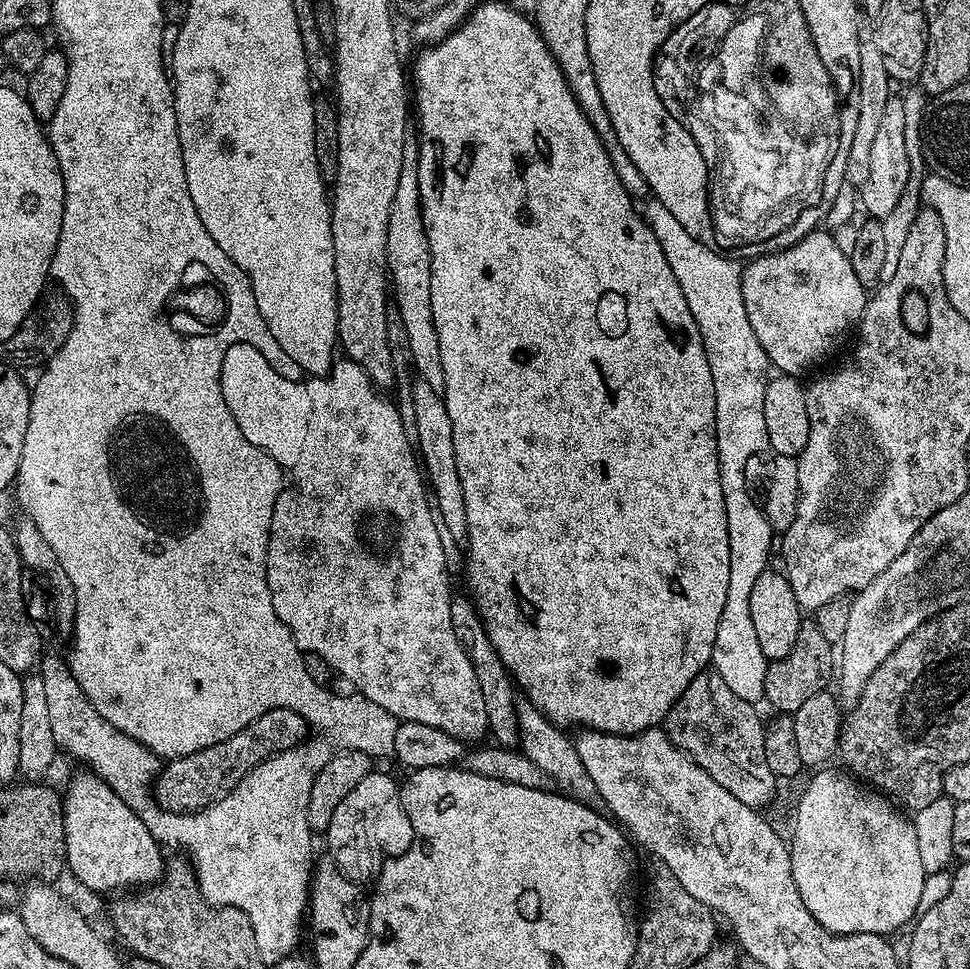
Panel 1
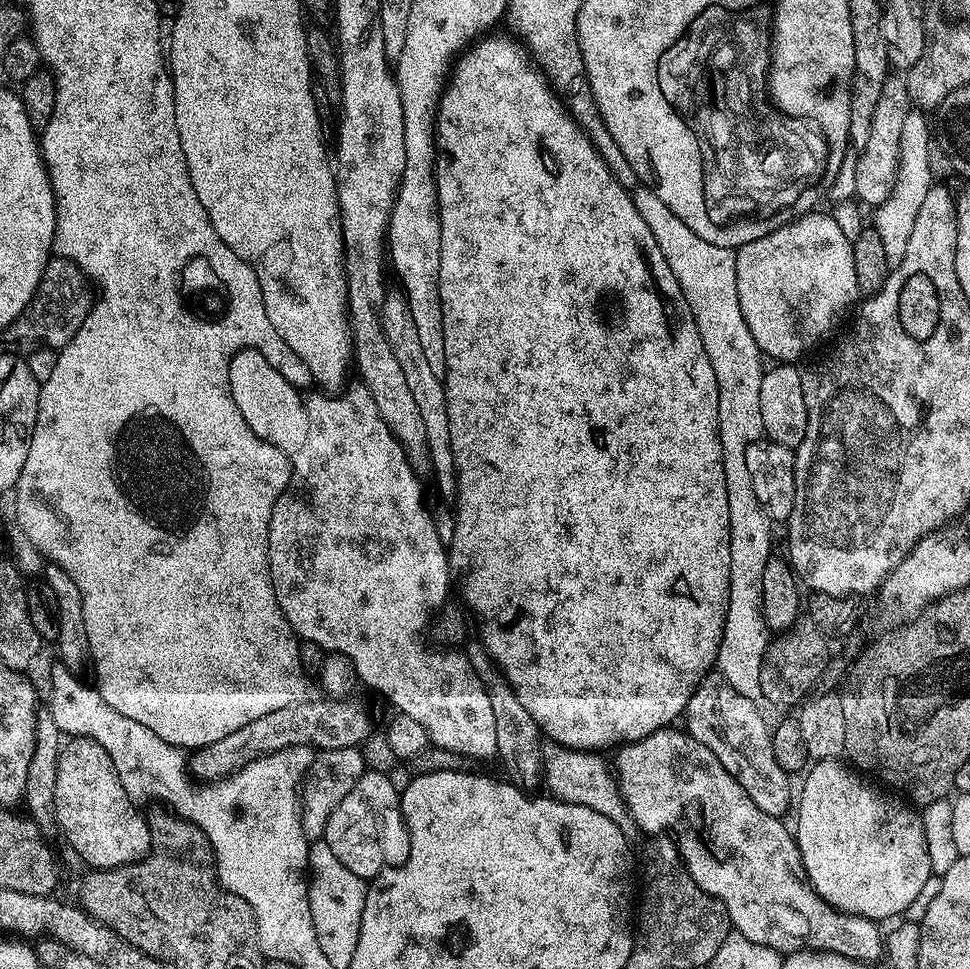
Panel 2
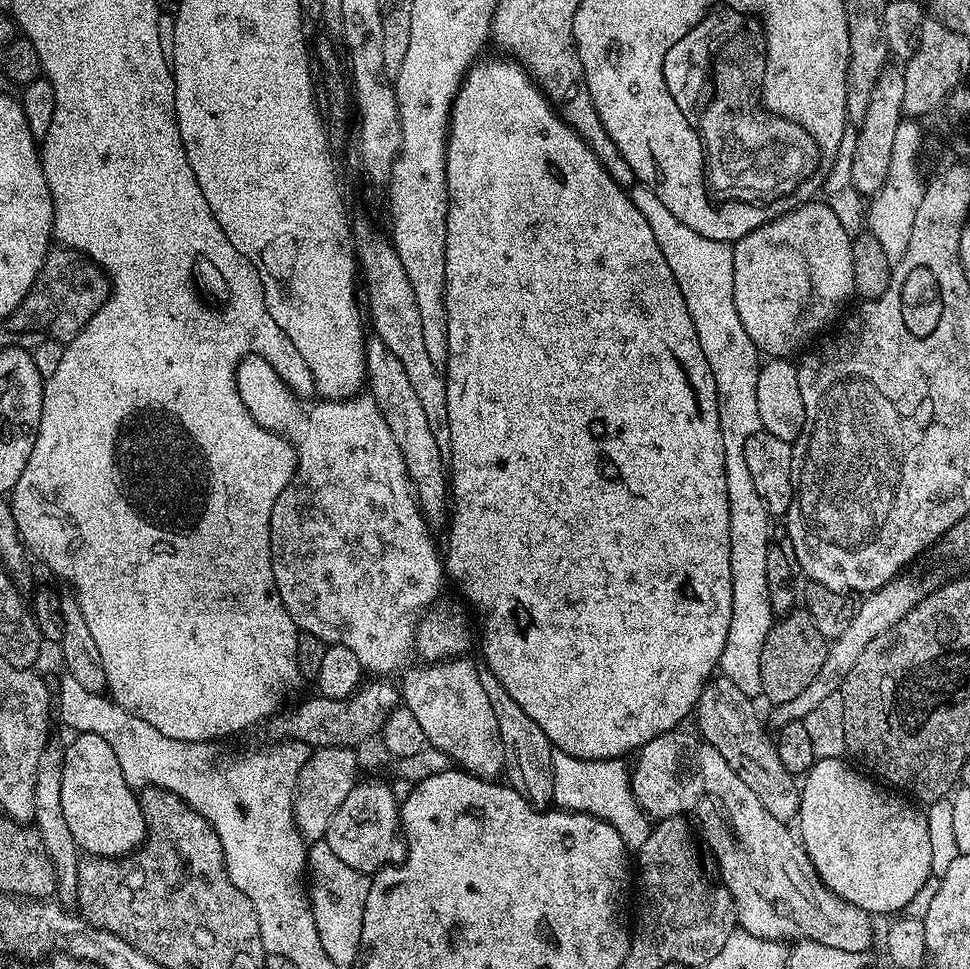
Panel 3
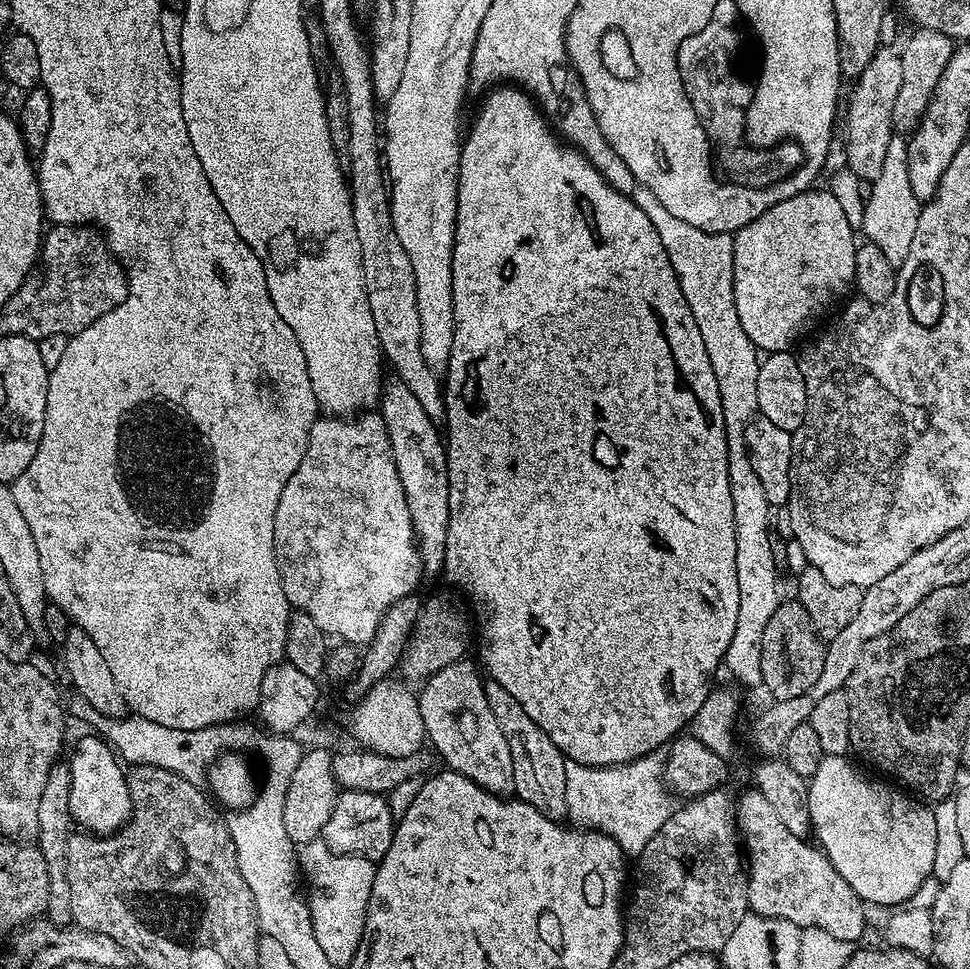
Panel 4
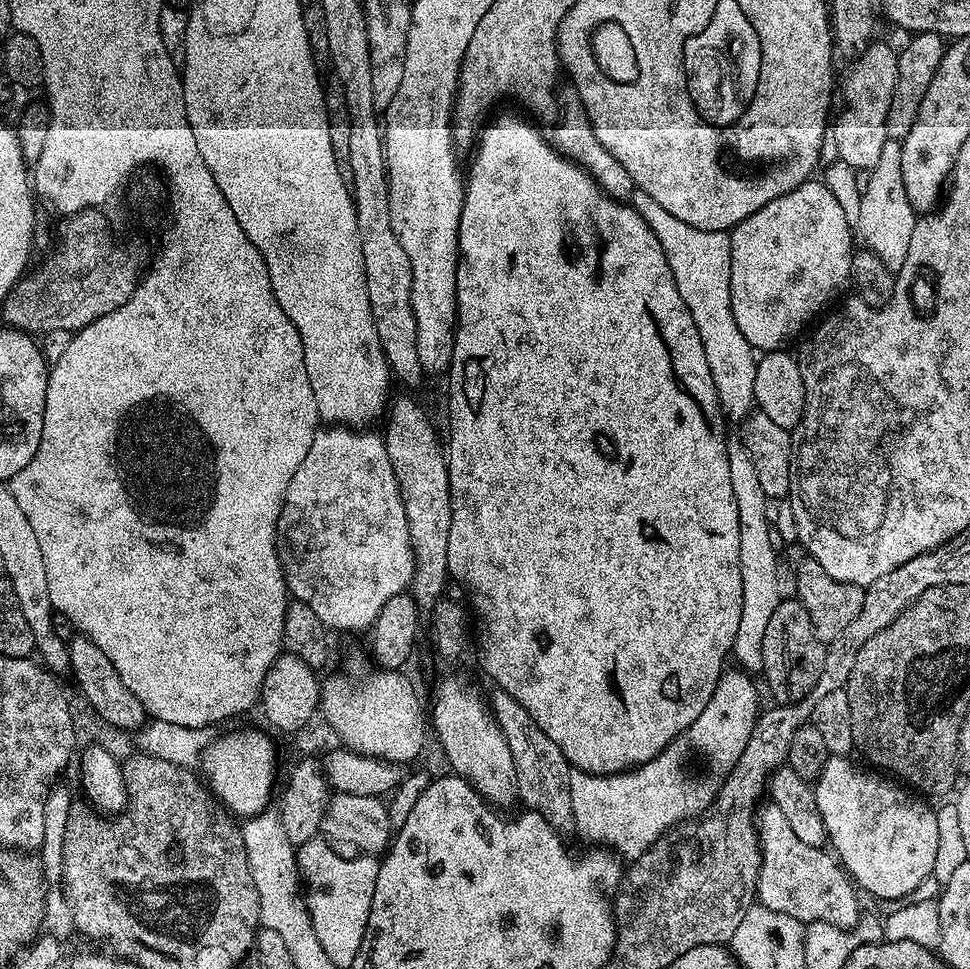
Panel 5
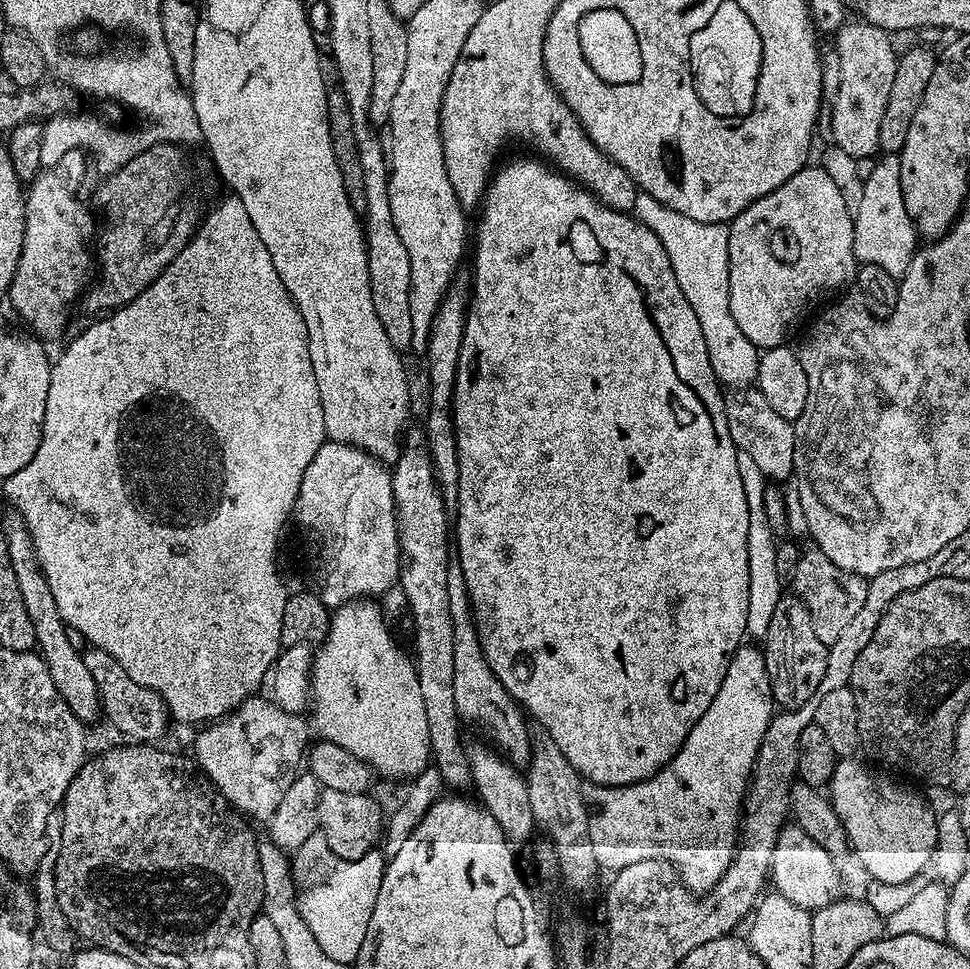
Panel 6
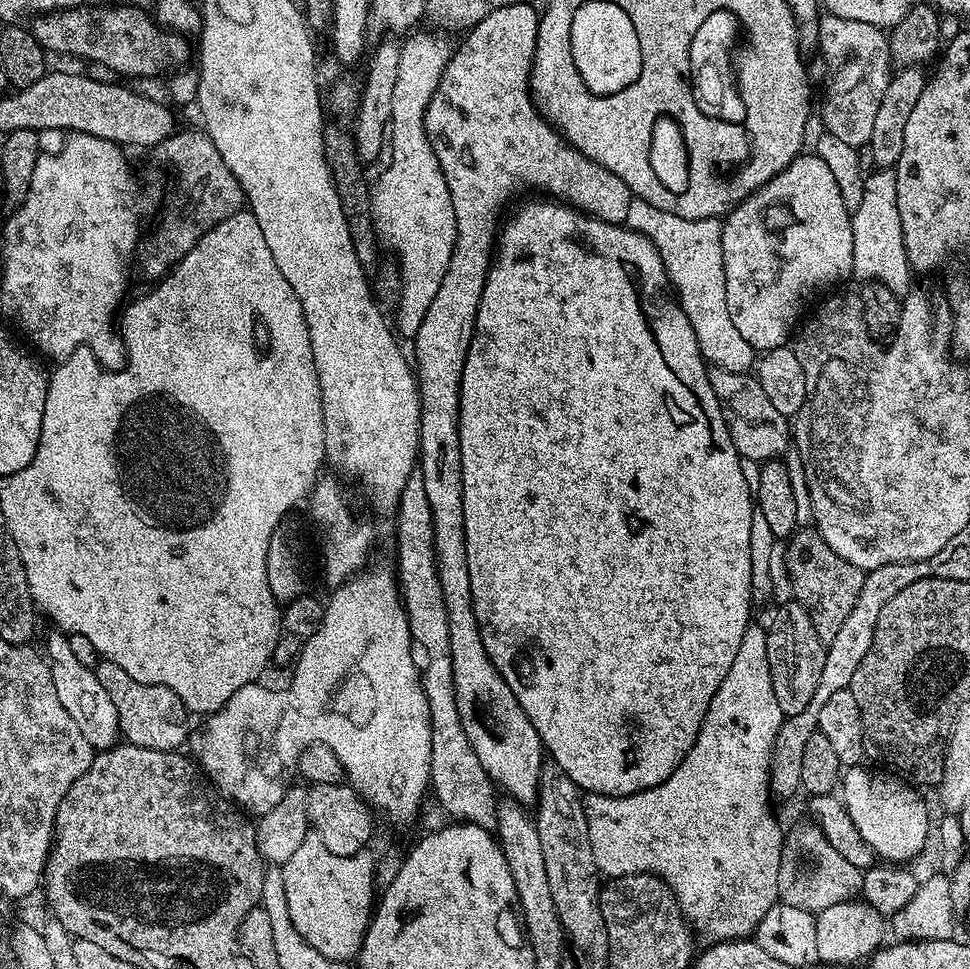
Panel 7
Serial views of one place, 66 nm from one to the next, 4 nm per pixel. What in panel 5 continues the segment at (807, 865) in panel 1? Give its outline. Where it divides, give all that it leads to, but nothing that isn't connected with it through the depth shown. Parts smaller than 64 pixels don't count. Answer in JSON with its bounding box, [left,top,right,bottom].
[815,755,938,902]

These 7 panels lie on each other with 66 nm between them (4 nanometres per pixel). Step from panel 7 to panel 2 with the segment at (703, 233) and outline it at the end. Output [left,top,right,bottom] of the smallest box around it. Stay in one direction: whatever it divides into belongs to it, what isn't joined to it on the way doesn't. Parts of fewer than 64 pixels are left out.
[632,187,766,458]

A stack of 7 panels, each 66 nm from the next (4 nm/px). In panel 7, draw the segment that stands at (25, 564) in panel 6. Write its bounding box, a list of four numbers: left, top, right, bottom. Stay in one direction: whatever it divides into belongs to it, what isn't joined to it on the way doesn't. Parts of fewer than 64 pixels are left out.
[43,630,121,750]

